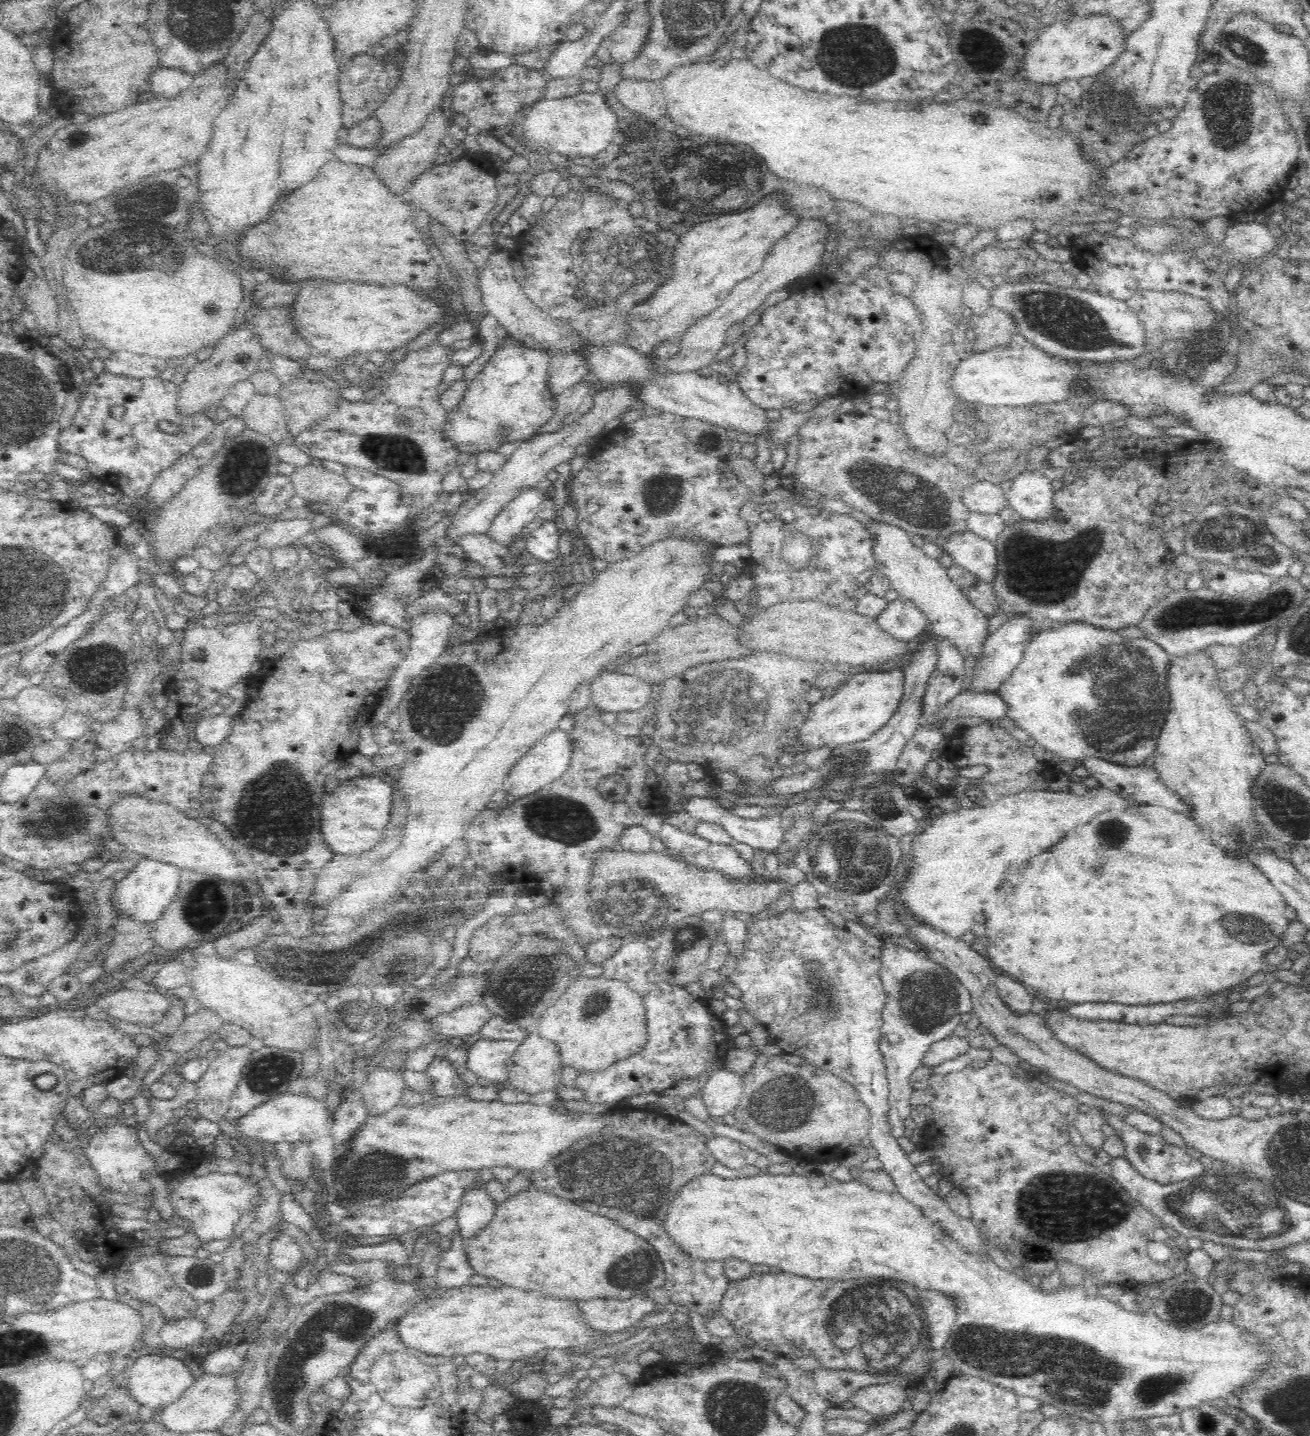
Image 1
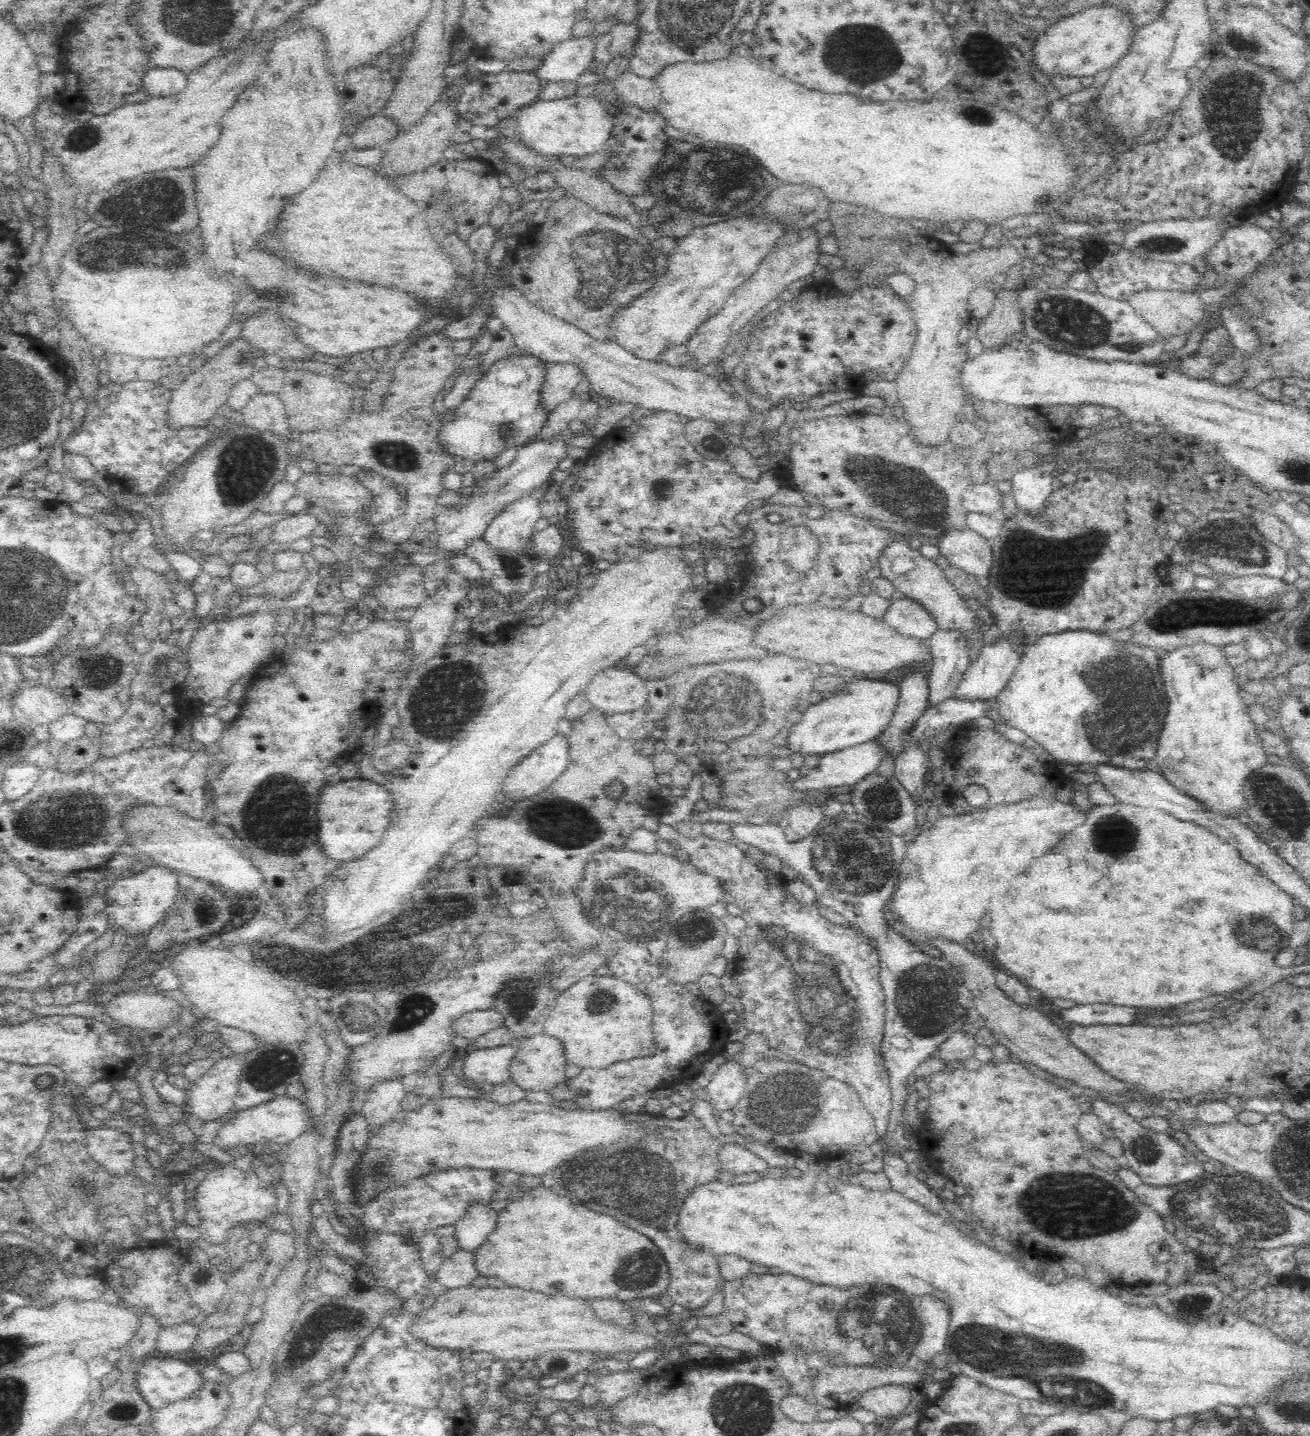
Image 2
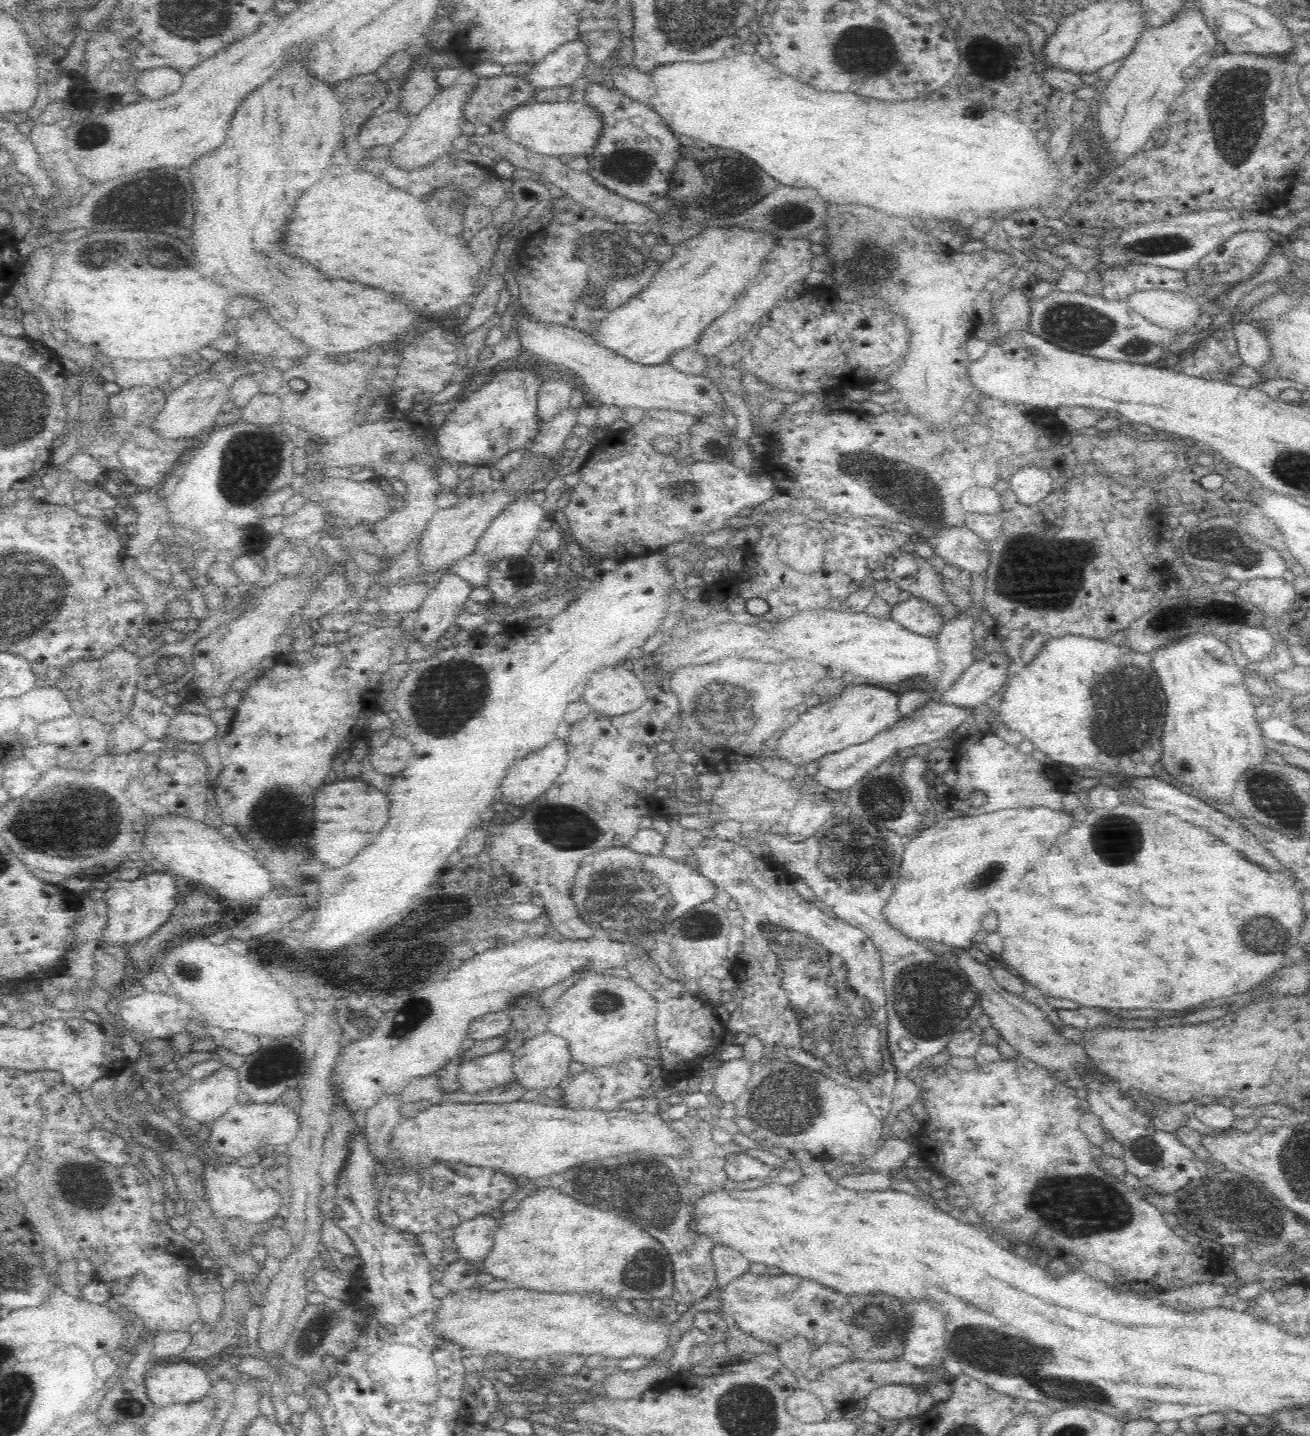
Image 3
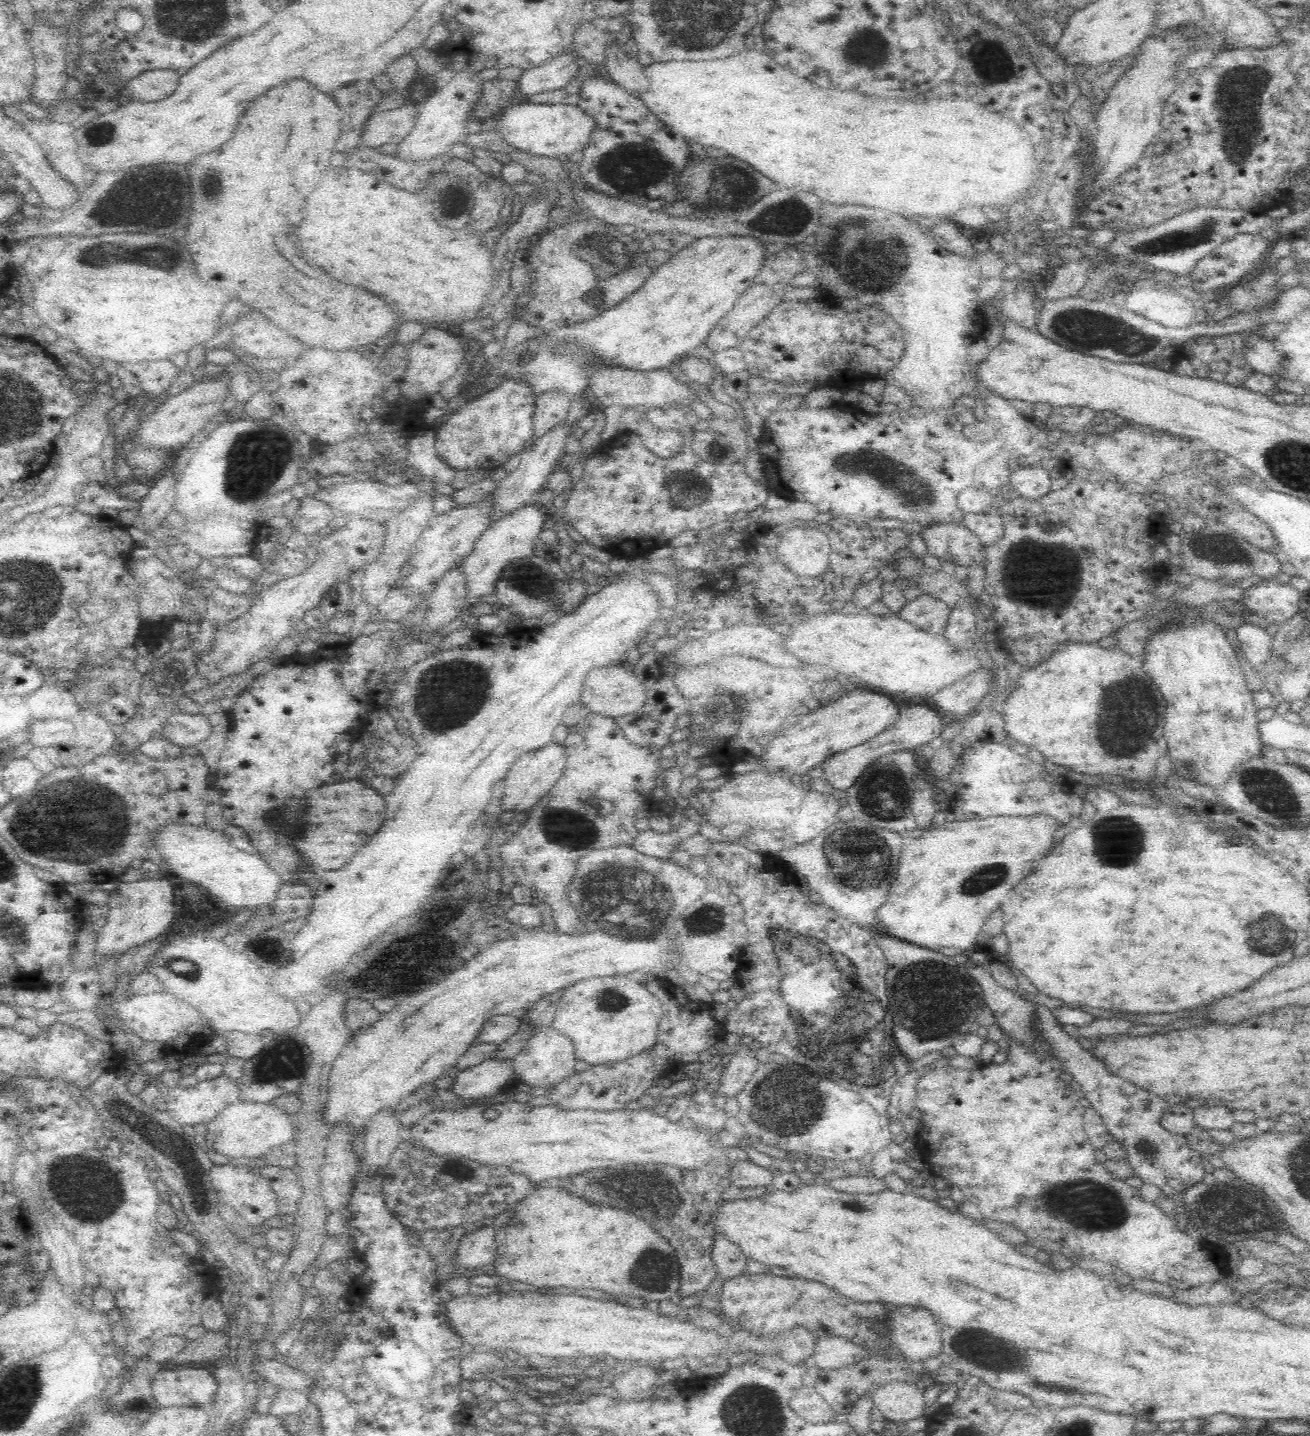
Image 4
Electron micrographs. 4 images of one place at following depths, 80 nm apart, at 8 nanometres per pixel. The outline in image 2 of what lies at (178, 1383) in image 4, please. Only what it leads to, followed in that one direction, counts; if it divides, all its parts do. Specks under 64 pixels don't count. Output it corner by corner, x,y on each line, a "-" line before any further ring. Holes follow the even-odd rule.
146,1358
146,1364
140,1366
138,1370
142,1370
138,1374
138,1382
140,1382
140,1390
142,1390
142,1396
150,1402
152,1408
164,1408
176,1400
184,1400
184,1398
190,1398
192,1394
200,1392
204,1388
204,1380
202,1376
209,1376
202,1372
195,1364
188,1364
182,1362
182,1360
174,1360
174,1358

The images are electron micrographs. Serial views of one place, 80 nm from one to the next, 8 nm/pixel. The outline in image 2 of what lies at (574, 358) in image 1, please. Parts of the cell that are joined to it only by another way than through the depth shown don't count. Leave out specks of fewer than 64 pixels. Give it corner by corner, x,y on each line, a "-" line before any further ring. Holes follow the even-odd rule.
549,364
541,388
541,407
550,415
574,393
574,388
585,377
573,364

